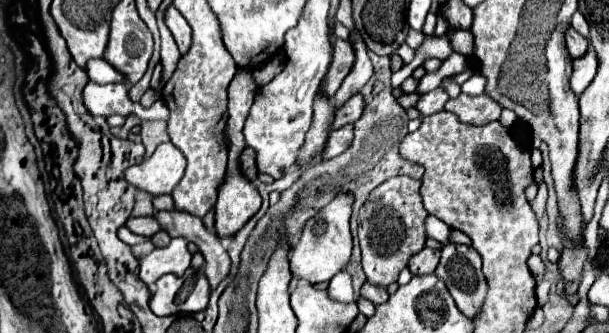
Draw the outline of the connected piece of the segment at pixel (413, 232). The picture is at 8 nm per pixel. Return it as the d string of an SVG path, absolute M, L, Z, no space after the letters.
M394 176L374 188L366 200L366 204L360 208L358 214L358 238L360 238L360 248L362 248L362 268L368 276L368 282L376 286L388 286L398 280L398 274L402 268L406 268L408 260L412 254L420 252L426 242L426 230L424 230L424 220L428 216L422 198L420 198L420 180L414 180L410 176Z

